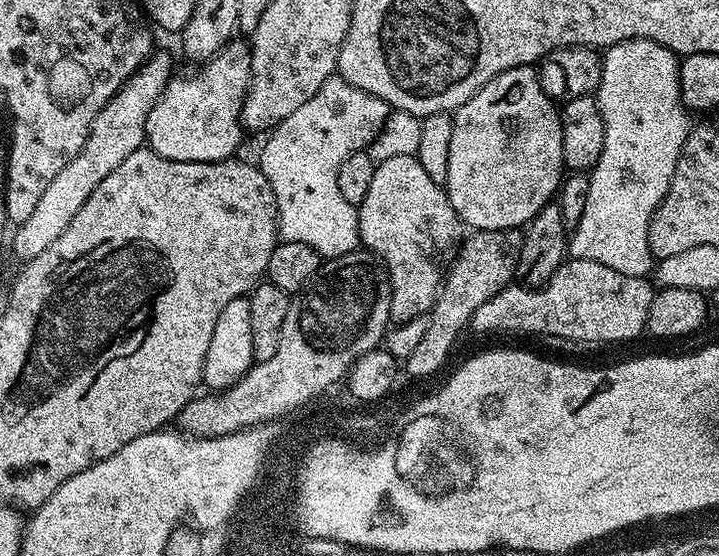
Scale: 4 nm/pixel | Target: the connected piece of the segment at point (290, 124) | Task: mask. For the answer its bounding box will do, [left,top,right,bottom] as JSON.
[258,74,389,261]

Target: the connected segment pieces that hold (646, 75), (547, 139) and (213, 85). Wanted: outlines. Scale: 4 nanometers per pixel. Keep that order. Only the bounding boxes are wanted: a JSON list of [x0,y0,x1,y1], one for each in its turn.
[[567,40,690,277],[446,79,565,232],[146,38,252,162]]

